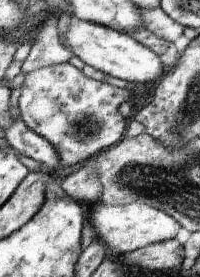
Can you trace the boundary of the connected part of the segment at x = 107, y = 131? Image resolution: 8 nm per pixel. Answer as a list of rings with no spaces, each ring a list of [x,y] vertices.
[[[69,62],[31,71],[22,84],[18,100],[21,119],[51,142],[59,159],[63,160],[59,168],[87,161],[123,137],[127,123],[119,113],[119,105],[127,103],[131,97],[129,89],[89,78]]]

